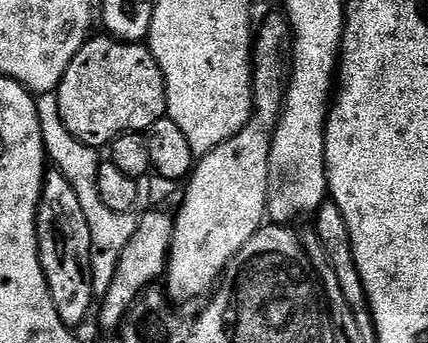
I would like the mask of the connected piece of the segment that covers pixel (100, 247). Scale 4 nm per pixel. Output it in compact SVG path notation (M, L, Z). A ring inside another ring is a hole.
M55 91L39 94L35 97L37 104L37 120L40 122L42 146L45 147L47 157L53 167L61 171L68 180L76 198L83 209L84 218L88 223L89 230L89 260L88 273L91 277L94 291L97 295L105 294L111 286L112 276L115 274L116 264L119 262L123 249L128 240L135 234L138 227L139 215L130 211L128 213L115 212L105 207L96 192L96 176L101 166L98 158L99 151L92 146L84 145L82 141L76 140L74 136L63 126L59 116L59 102Z

